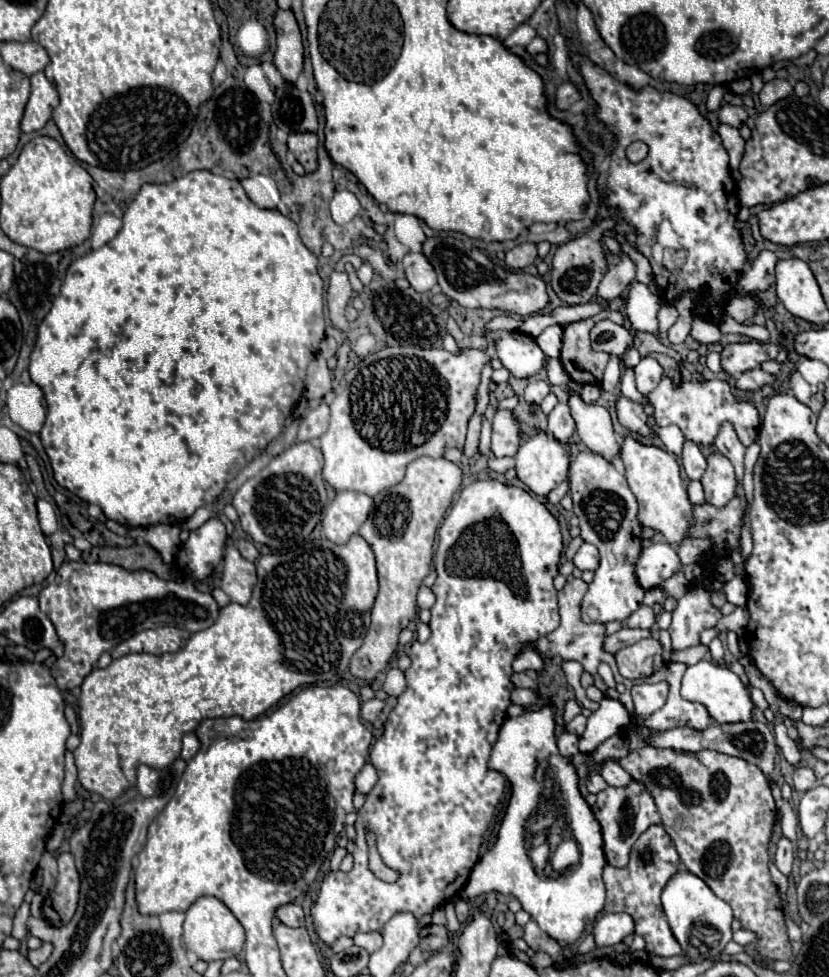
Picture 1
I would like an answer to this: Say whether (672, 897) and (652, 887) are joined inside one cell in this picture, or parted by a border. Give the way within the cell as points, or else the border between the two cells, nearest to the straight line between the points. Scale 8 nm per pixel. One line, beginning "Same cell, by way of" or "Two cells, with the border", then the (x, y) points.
Two cells, with the border (681, 868), (665, 886), (661, 900), (662, 909), (666, 914), (666, 919), (673, 936), (675, 936), (679, 946), (682, 948), (682, 954)

